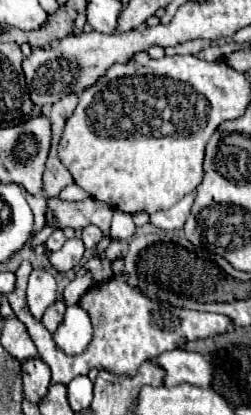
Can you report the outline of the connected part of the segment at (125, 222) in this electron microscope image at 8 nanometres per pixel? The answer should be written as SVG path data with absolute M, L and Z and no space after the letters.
M115 212L113 222L111 222L111 238L115 240L129 240L135 234L135 224L133 218L127 212Z

